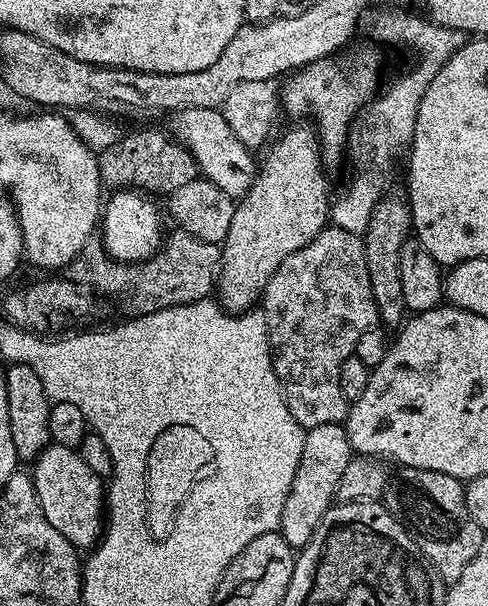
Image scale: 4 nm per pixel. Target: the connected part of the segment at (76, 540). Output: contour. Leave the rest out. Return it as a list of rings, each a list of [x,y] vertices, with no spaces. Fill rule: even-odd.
[[[50,442],[31,463],[33,488],[39,497],[39,509],[54,529],[78,549],[92,549],[101,541],[107,522],[107,487],[102,476],[91,473],[80,450]]]

